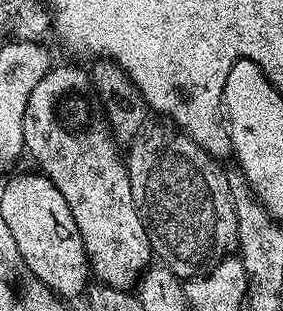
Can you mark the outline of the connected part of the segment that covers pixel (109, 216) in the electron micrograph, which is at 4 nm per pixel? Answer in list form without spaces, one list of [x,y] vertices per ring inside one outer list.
[[[53,65],[46,72],[46,76],[42,76],[42,80],[38,80],[38,84],[34,88],[34,92],[30,92],[30,104],[26,104],[26,116],[24,117],[24,148],[25,151],[37,162],[39,169],[45,178],[49,178],[58,188],[58,192],[62,192],[62,196],[66,200],[66,204],[70,208],[70,212],[74,216],[74,224],[78,224],[78,232],[82,236],[82,244],[84,250],[88,254],[88,265],[90,274],[97,283],[113,286],[119,290],[128,290],[137,285],[138,279],[143,275],[146,267],[153,261],[152,245],[146,236],[146,228],[142,224],[142,220],[136,211],[136,201],[130,192],[130,176],[128,175],[128,167],[125,159],[116,149],[118,143],[111,130],[108,129],[108,121],[104,118],[104,107],[96,92],[92,88],[92,80],[87,69],[79,70],[76,66],[56,66]]]

